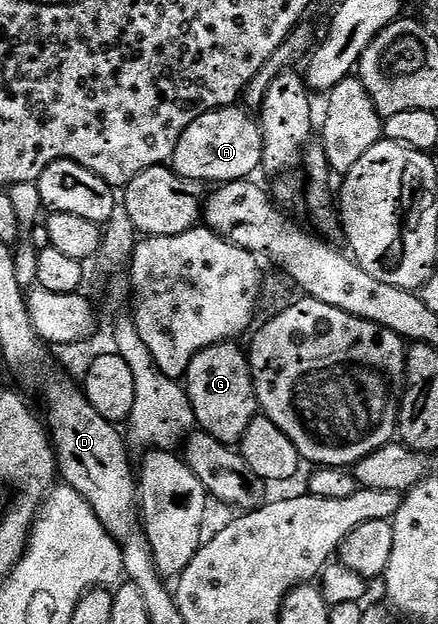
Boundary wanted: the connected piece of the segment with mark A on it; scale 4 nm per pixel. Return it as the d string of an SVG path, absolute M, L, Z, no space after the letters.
M233 105L202 113L202 117L198 117L198 121L182 133L170 166L187 179L196 179L205 185L219 185L255 176L255 171L261 170L263 161L264 129L259 118L251 110Z

